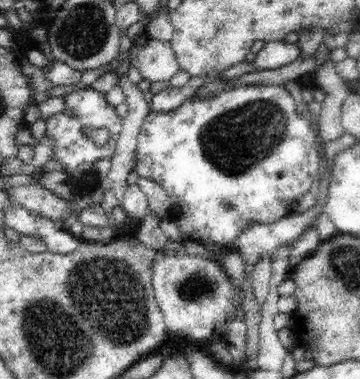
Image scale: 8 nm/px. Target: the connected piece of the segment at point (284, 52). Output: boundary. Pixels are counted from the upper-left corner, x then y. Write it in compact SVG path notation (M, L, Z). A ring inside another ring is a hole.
M265 42L265 48L262 48L252 62L255 70L273 70L291 64L297 60L301 54L301 45L283 44L283 42Z

